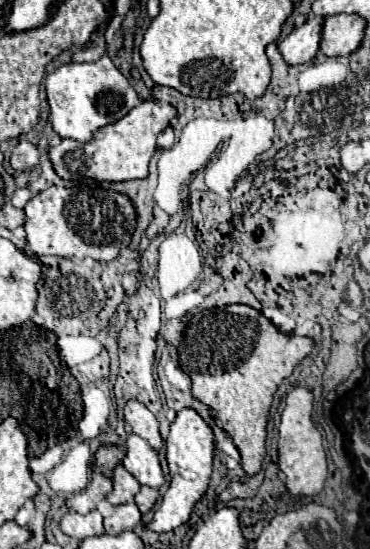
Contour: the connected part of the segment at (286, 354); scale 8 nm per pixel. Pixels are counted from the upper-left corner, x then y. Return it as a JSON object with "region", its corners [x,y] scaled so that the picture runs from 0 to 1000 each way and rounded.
{"region":[[[622,554],[611,561],[551,565],[508,587],[497,601],[497,623],[481,634],[486,670],[519,689],[524,725],[568,740],[584,750],[584,761],[600,769],[605,787],[627,794],[654,831],[654,852],[670,863],[697,863],[708,834],[719,831],[719,772],[751,699],[789,681],[795,667],[816,659],[843,641],[843,634],[843,616],[762,608],[703,565],[686,565],[665,554]]]}

